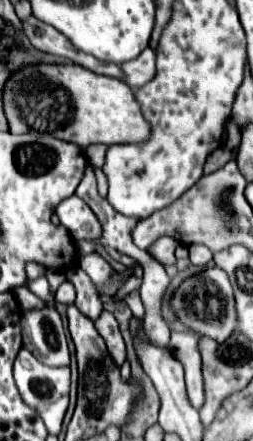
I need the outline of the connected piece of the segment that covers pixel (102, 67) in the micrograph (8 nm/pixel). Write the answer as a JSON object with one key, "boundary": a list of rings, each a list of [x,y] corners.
{"boundary":[[[29,16],[23,22],[23,30],[27,34],[27,38],[31,40],[31,44],[47,54],[55,54],[61,58],[71,60],[73,64],[79,64],[95,74],[103,74],[103,76],[111,76],[111,78],[123,78],[123,70],[117,64],[107,64],[107,62],[99,62],[95,60],[91,54],[81,52],[79,48],[71,46],[71,42],[67,42],[67,38],[63,38],[63,34],[59,34],[59,30],[55,30],[53,26],[47,26],[45,22],[37,20],[35,16]]]}

